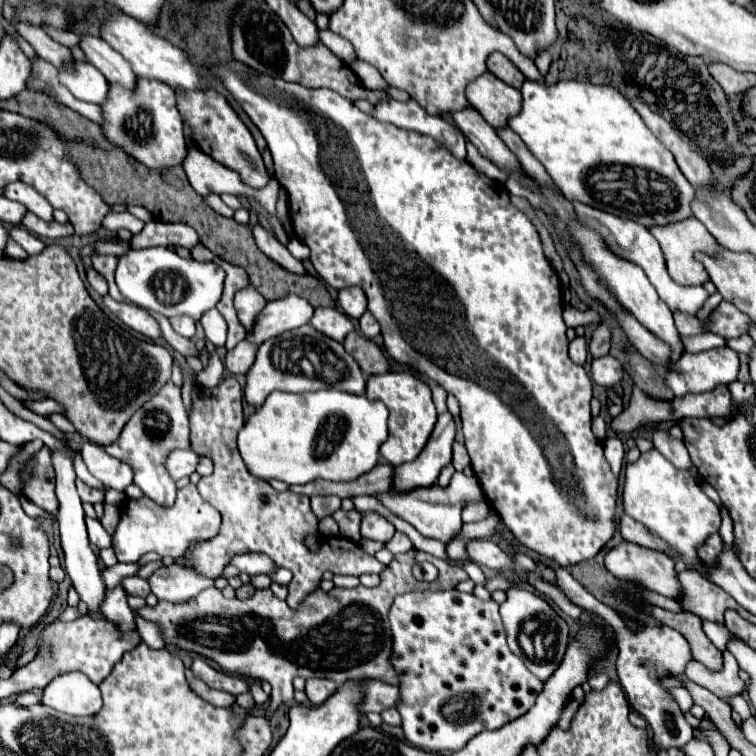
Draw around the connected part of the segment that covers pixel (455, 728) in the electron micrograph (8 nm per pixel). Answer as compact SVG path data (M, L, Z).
M451 589L451 591L411 591L411 593L395 597L395 603L393 603L391 611L389 611L389 621L391 621L391 629L393 629L393 657L391 657L391 663L393 663L393 667L395 667L395 671L397 671L399 679L401 679L399 691L403 695L403 701L399 701L397 711L403 717L403 731L405 731L405 737L407 737L409 745L419 747L423 751L433 751L433 753L459 751L459 749L463 749L467 745L469 739L473 739L481 731L499 729L505 723L517 719L523 713L527 713L535 705L535 699L537 699L539 691L543 689L543 683L539 679L535 679L535 675L531 675L527 671L527 667L523 667L523 659L513 655L511 649L507 647L505 629L503 629L501 615L499 615L499 605L495 601L481 601L475 595L459 593L457 589Z

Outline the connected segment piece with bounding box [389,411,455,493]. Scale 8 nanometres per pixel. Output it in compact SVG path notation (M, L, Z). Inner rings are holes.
M451 413L439 415L435 431L427 441L425 449L411 463L393 467L391 493L407 493L419 487L431 487L445 465L451 463L451 445L455 441L455 423Z

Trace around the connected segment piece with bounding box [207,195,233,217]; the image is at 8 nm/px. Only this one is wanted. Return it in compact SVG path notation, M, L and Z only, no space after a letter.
M209 195L209 197L207 197L207 203L209 203L219 215L223 215L223 217L233 217L233 209L229 209L229 207L219 199L219 195Z

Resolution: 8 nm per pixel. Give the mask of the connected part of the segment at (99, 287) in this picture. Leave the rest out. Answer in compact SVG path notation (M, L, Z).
M95 269L87 271L87 281L89 285L99 293L99 295L107 295L107 281L103 275L99 275Z

